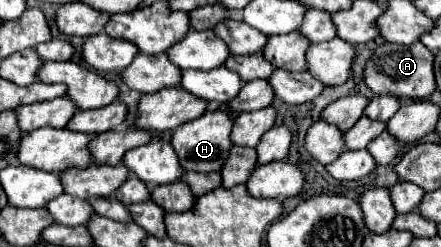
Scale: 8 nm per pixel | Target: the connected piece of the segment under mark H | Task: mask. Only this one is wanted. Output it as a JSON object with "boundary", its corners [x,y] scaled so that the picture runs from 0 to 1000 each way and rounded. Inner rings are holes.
{"boundary":[[[472,449],[458,474],[408,506],[390,547],[390,587],[408,636],[413,676],[422,692],[444,692],[444,700],[499,692],[526,603],[522,530],[526,530],[526,466],[512,449]]]}

